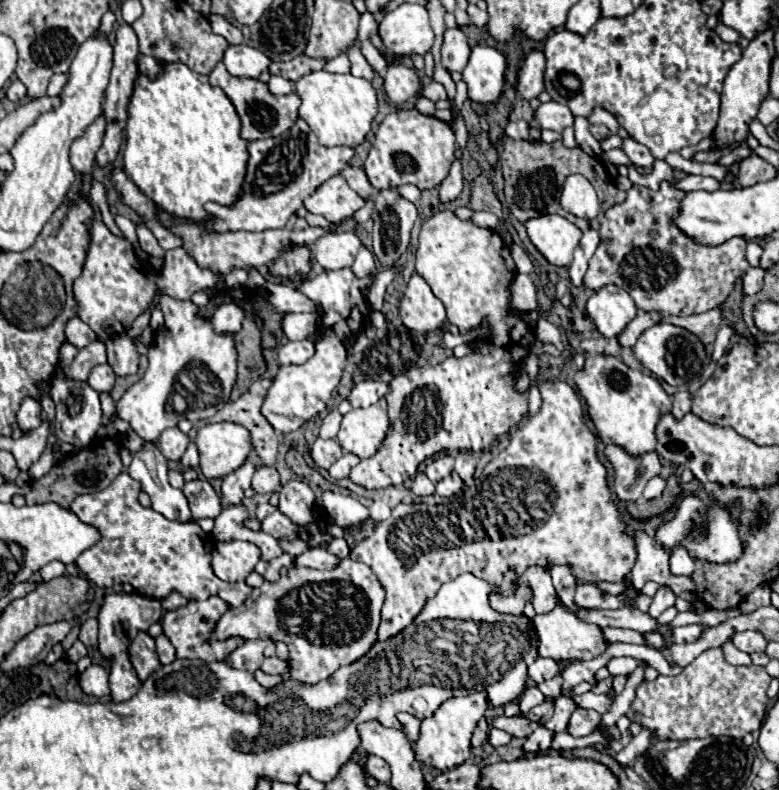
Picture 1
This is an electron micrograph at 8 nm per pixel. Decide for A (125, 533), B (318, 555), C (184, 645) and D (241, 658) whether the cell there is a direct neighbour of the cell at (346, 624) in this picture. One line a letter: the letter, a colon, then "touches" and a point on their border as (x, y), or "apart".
A: touches (243, 600)
B: touches (317, 568)
C: touches (215, 626)
D: touches (255, 638)

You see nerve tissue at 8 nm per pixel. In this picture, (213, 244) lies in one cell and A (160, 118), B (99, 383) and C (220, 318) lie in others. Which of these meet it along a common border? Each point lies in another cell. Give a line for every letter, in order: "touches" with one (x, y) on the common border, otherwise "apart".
A: touches (166, 212)
B: apart
C: apart

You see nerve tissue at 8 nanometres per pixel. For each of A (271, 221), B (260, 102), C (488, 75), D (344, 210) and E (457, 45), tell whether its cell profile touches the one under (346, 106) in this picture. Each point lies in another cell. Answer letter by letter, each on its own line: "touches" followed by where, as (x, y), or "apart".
A: touches (317, 138)
B: touches (300, 102)
C: apart
D: apart
E: apart

